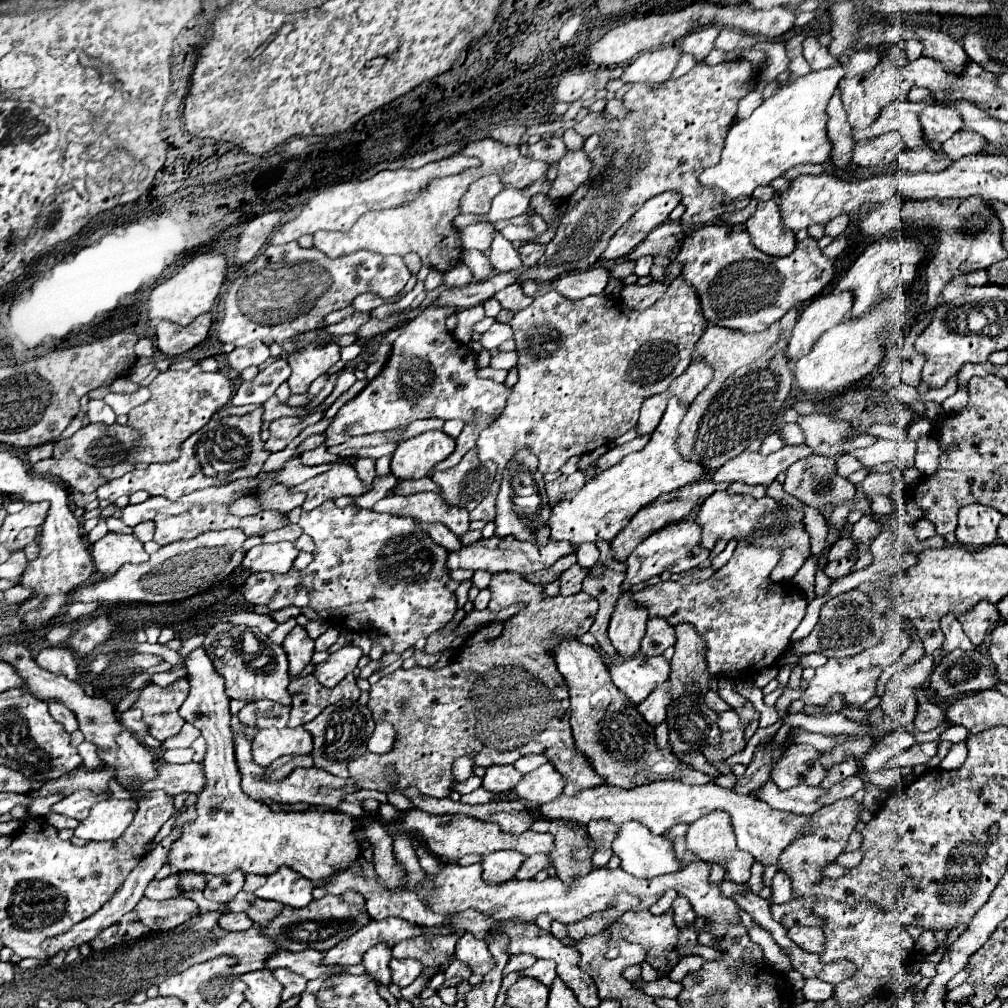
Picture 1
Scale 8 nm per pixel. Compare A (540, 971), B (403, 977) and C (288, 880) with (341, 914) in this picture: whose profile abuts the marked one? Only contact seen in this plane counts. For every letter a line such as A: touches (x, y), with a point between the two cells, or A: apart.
A: apart
B: apart
C: touches (297, 907)

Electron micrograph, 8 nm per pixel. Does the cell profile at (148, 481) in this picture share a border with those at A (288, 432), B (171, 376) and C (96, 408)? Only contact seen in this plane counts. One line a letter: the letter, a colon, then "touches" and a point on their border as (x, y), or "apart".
A: touches (265, 448)
B: touches (181, 442)
C: apart

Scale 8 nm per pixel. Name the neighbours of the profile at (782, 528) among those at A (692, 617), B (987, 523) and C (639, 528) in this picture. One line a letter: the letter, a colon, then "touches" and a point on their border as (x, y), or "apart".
A: touches (764, 546)
B: apart
C: touches (713, 493)

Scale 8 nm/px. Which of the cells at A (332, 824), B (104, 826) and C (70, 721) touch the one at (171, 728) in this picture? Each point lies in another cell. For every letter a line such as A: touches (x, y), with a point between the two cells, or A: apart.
A: touches (183, 701)
B: apart
C: apart

